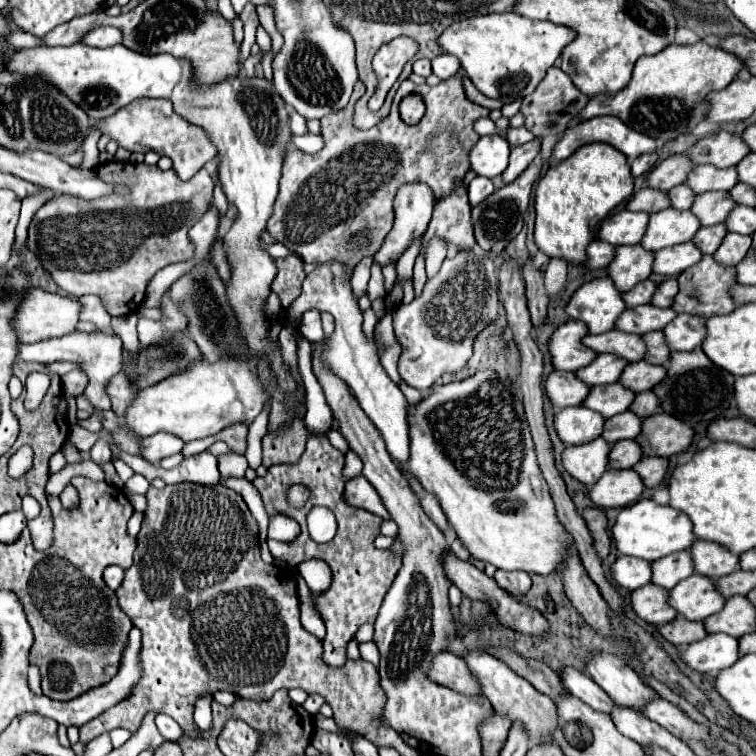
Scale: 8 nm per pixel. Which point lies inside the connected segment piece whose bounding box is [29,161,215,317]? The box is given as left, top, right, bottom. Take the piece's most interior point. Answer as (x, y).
(112, 247)

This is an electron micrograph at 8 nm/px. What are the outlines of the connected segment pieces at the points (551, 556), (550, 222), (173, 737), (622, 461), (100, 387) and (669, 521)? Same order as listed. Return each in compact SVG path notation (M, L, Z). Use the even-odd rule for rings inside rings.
M479 371L469 379L457 381L457 383L447 383L447 385L433 385L431 393L421 399L417 405L409 405L409 461L405 461L405 465L399 465L403 473L415 477L419 481L419 485L427 491L433 493L439 499L439 505L443 509L443 513L449 519L449 525L455 529L459 541L467 547L467 551L485 563L495 565L497 569L505 569L505 571L527 571L527 573L539 573L539 575L549 575L555 569L561 569L561 563L565 559L565 549L573 543L573 539L569 537L569 533L561 527L561 523L557 521L555 515L555 507L551 501L551 495L547 491L545 479L541 477L541 469L537 465L537 457L535 457L535 445L531 439L531 431L527 429L527 433L523 431L525 421L523 417L517 413L515 409L515 391L509 383L509 379L499 377L495 371Z
M609 143L583 145L565 161L551 165L535 187L535 243L547 257L585 263L585 247L597 237L599 223L633 193L627 157Z
M157 715L157 729L167 741L173 741L173 743L177 743L183 737L183 729L169 715Z
M617 441L609 453L611 469L631 469L641 459L641 447L635 441Z
M75 331L75 333L65 335L65 337L57 337L57 339L33 343L33 345L19 345L17 361L33 361L33 363L73 361L73 363L77 363L89 375L89 384L83 392L85 399L97 409L111 409L111 401L109 401L109 397L105 393L105 387L107 387L109 379L123 369L123 343L115 333L103 333L103 331L83 333L83 331Z
M641 499L629 507L623 507L611 527L611 537L621 555L639 557L645 561L657 561L669 553L689 549L695 541L689 517L669 505L657 505L653 499Z

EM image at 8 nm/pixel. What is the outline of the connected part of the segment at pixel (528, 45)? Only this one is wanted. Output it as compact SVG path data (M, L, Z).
M499 13L453 23L439 37L439 45L445 53L459 57L461 67L483 95L499 99L501 103L511 103L535 91L547 69L559 59L563 47L567 47L573 39L573 29L565 25L533 21L517 13Z

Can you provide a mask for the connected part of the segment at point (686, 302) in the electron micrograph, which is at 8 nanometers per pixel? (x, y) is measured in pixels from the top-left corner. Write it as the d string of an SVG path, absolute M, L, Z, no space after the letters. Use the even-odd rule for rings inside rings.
M703 255L699 265L693 265L693 269L685 269L685 273L679 275L679 293L673 299L671 309L677 313L689 313L699 317L713 317L713 315L727 315L737 305L729 295L729 287L735 285L735 269L719 265L713 261L711 255Z

